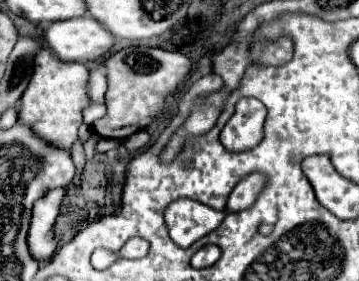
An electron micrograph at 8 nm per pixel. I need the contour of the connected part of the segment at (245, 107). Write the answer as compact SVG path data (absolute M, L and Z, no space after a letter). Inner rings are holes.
M243 98L220 133L220 142L228 151L248 151L264 137L266 107L256 98Z

